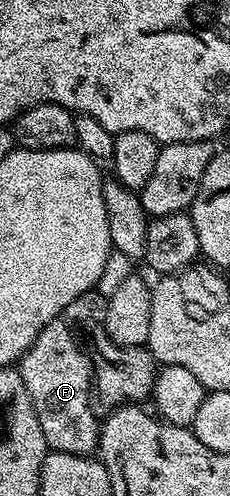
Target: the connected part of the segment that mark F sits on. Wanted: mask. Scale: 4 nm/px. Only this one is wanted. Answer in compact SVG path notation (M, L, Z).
M63 318L50 321L42 329L42 333L34 337L34 345L30 345L30 349L18 360L18 370L26 385L26 393L30 393L30 401L34 405L38 425L42 425L42 433L46 437L49 448L71 455L91 456L100 445L100 423L92 412L92 399L94 403L92 365L73 337L71 329L64 324Z

